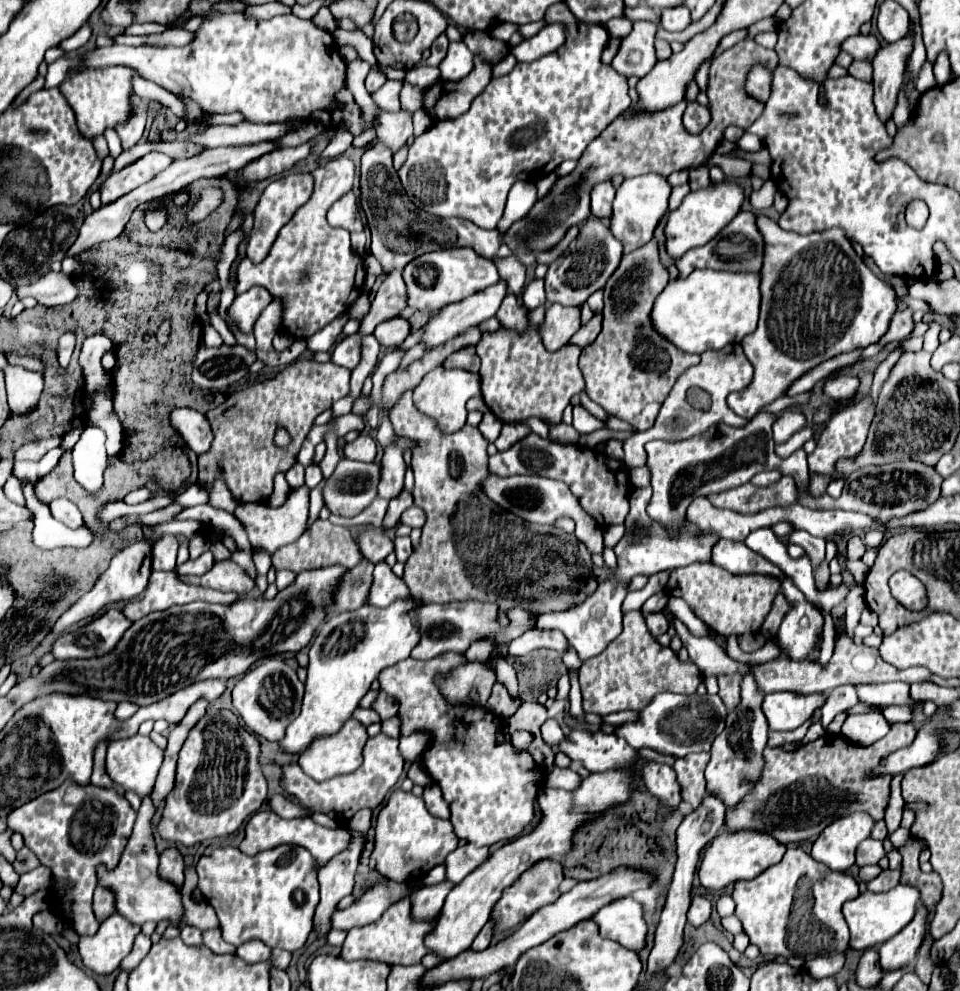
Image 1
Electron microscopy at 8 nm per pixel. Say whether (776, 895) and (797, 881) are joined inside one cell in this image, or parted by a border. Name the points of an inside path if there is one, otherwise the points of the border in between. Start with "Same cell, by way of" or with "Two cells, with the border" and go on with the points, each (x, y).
Same cell, by way of (782, 880)

